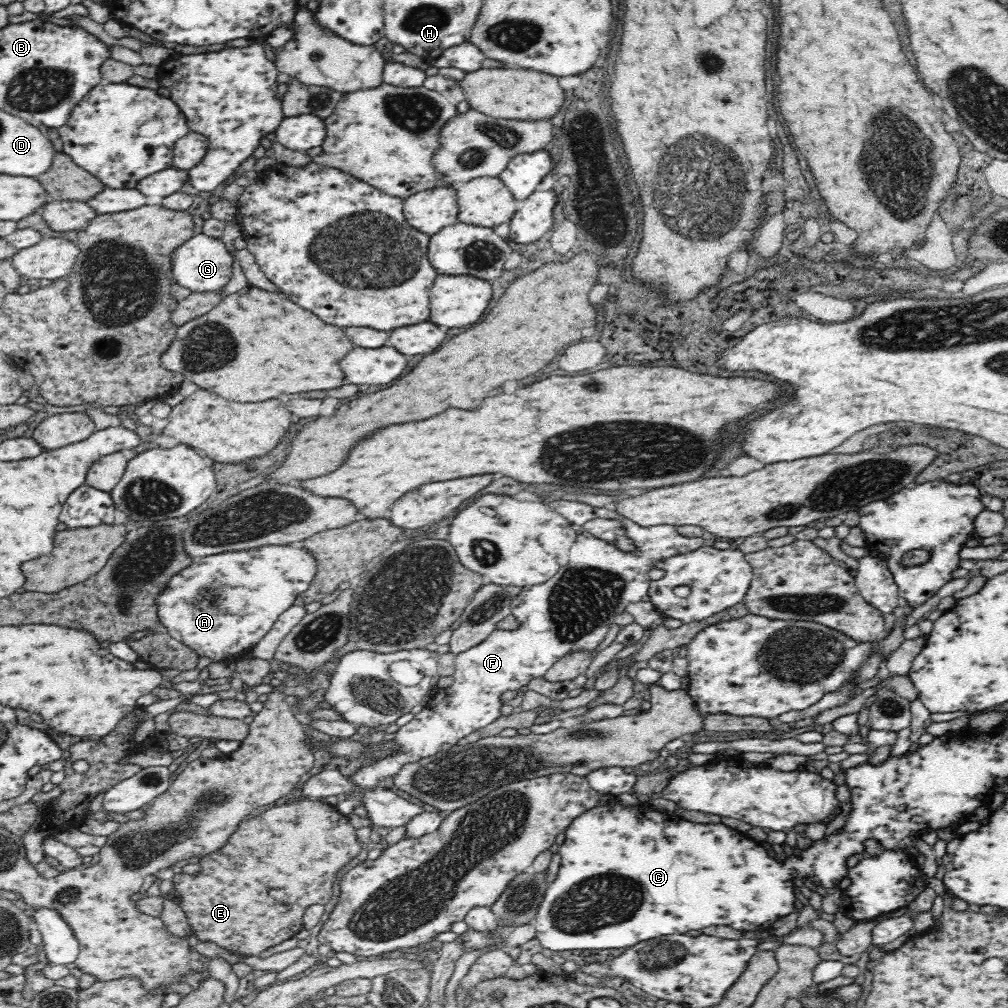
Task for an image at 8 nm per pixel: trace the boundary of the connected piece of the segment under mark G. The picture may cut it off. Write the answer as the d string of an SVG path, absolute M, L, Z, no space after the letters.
M204 233L192 235L192 238L171 252L171 277L174 283L191 292L216 292L232 280L233 259L234 253L220 239Z

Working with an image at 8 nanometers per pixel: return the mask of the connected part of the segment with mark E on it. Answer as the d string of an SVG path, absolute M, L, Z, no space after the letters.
M296 801L295 803L284 805L273 805L266 809L263 813L251 819L239 823L238 830L232 834L224 848L220 848L214 854L208 854L201 859L202 873L199 876L192 877L188 874L180 873L174 876L174 888L176 888L183 897L183 912L185 913L188 923L193 928L193 934L198 936L200 942L216 943L224 951L229 952L229 955L236 953L238 955L259 956L262 952L269 948L278 946L303 930L303 915L305 911L314 904L327 905L334 897L334 880L336 874L348 864L352 862L358 852L362 850L361 844L358 842L355 828L349 823L349 820L344 814L340 814L334 807L330 805L317 803L314 801Z

